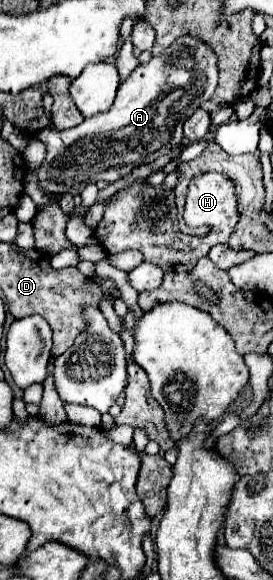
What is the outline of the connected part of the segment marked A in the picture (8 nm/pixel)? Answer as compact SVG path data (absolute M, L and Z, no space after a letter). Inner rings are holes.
M181 36L181 40L175 40L173 46L165 48L161 56L151 58L147 64L141 64L131 72L131 76L119 86L117 100L107 112L101 112L93 118L85 118L79 126L71 130L59 132L55 128L45 128L37 134L41 142L47 146L45 160L35 170L39 190L55 196L67 192L75 196L81 192L81 188L87 186L87 182L89 184L95 184L99 180L117 182L119 178L127 176L133 168L149 164L161 156L167 156L177 144L183 142L183 122L193 114L193 110L201 106L201 102L209 100L209 96L217 88L217 78L219 68L215 52L197 38Z

